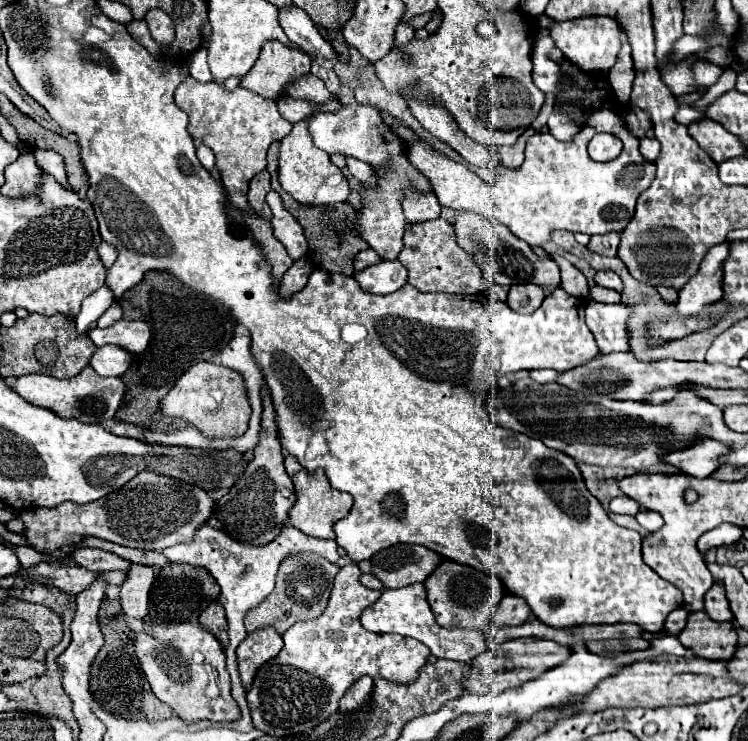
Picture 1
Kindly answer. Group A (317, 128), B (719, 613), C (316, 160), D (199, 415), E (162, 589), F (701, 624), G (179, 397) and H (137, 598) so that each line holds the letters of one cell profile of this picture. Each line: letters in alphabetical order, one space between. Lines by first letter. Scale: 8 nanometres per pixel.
A
B
C
D G
E
F
H

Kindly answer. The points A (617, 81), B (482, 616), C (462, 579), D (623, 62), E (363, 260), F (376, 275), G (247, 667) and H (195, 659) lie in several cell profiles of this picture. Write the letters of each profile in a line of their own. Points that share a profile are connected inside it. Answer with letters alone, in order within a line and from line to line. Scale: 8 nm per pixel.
A D
B C
E
F
G
H

